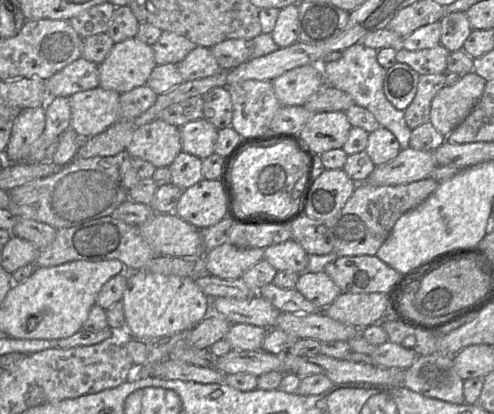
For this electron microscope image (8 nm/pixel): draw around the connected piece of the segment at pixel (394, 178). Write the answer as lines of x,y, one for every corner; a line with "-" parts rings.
408,147
389,162
376,166
365,182
378,186
408,184
429,177
436,165
434,151

